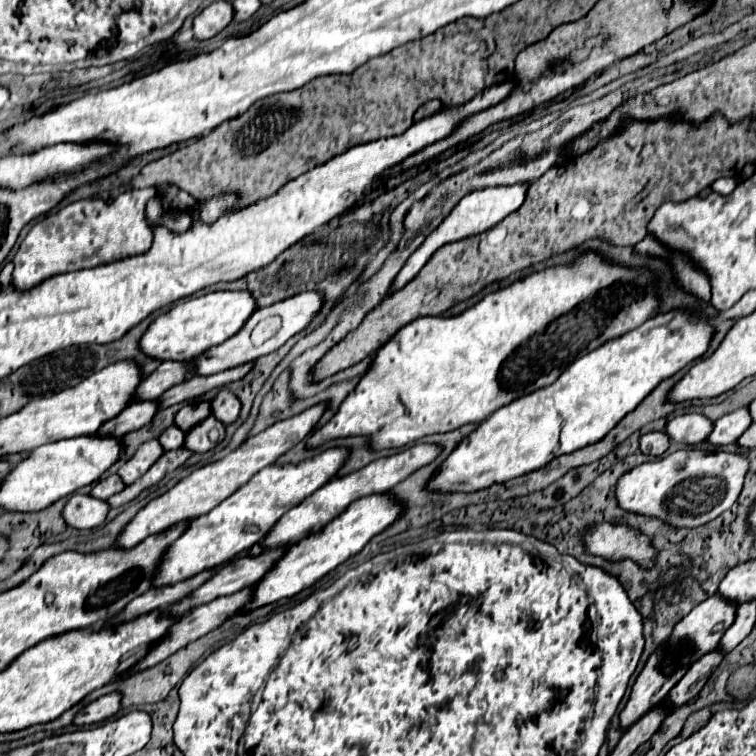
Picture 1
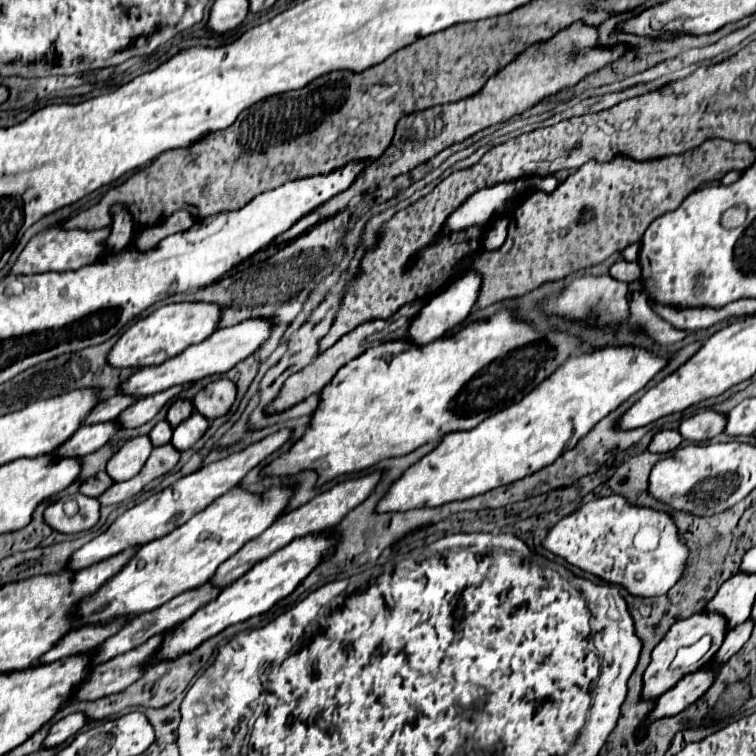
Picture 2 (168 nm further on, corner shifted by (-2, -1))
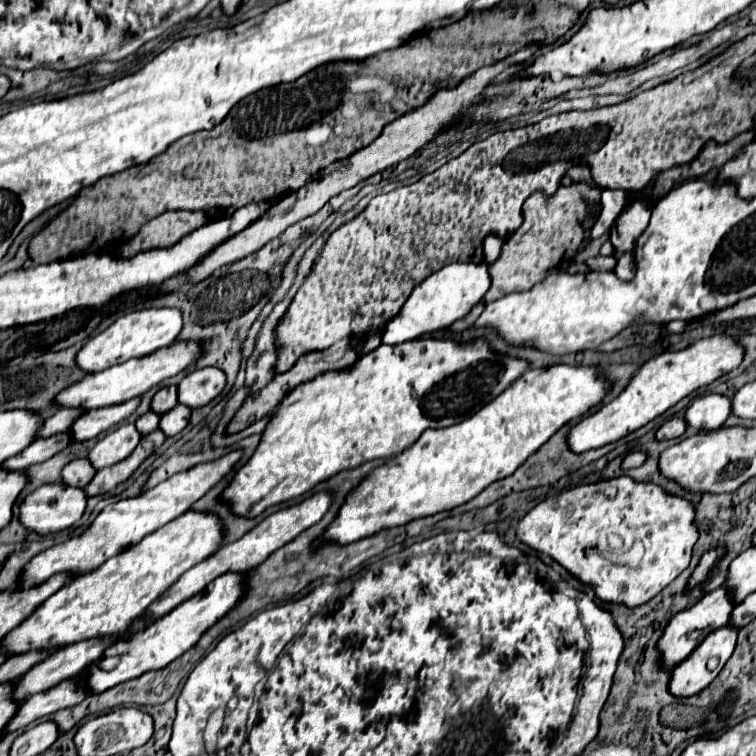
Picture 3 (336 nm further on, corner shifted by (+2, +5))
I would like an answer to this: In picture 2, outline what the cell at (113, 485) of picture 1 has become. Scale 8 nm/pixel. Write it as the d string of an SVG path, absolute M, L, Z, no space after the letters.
M97 472L95 476L87 478L87 480L81 484L79 492L85 494L85 496L91 496L91 498L97 498L97 496L103 494L111 484L113 484L113 480L107 476L107 472Z

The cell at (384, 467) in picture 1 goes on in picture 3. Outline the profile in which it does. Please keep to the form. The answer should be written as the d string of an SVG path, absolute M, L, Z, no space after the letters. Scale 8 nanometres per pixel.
M317 492L309 498L305 498L303 502L289 506L289 508L281 508L275 514L267 516L263 522L259 522L251 532L247 532L243 538L239 538L237 542L225 544L225 548L217 550L217 556L209 556L209 560L205 560L205 564L199 564L197 568L193 568L193 572L185 572L185 576L181 576L181 580L169 590L165 592L165 596L161 596L161 600L157 600L157 604L149 606L149 612L157 612L157 618L165 616L167 612L171 612L175 606L179 606L181 602L189 600L191 596L195 596L197 592L201 592L209 582L213 582L215 578L219 578L221 574L229 572L249 572L251 568L259 566L261 562L265 562L277 548L289 544L295 536L299 536L305 528L317 524L325 512L329 510L329 506L333 504L333 492Z

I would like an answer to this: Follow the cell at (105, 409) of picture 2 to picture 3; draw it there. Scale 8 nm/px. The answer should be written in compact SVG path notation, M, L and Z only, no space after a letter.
M61 408L55 416L47 418L45 424L41 426L41 436L53 436L57 432L67 432L77 416L81 416L85 410L83 408Z

